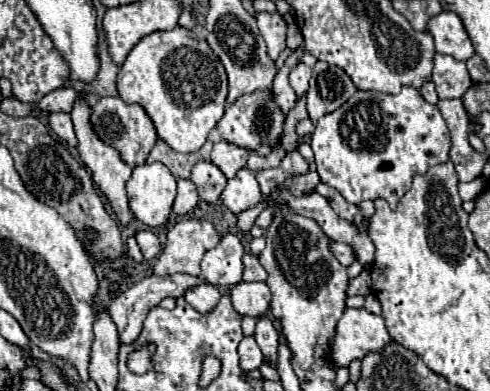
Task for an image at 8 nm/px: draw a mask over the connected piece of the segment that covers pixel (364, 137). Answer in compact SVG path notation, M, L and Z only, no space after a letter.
M403 87L397 95L357 91L345 105L341 105L333 113L323 115L317 121L315 133L311 137L311 147L315 151L315 163L321 181L335 187L349 203L359 205L359 201L373 201L381 197L391 207L395 207L401 195L405 195L405 191L409 189L413 173L425 173L431 165L449 159L451 139L447 123L443 121L439 109L435 105L429 105L417 89Z

